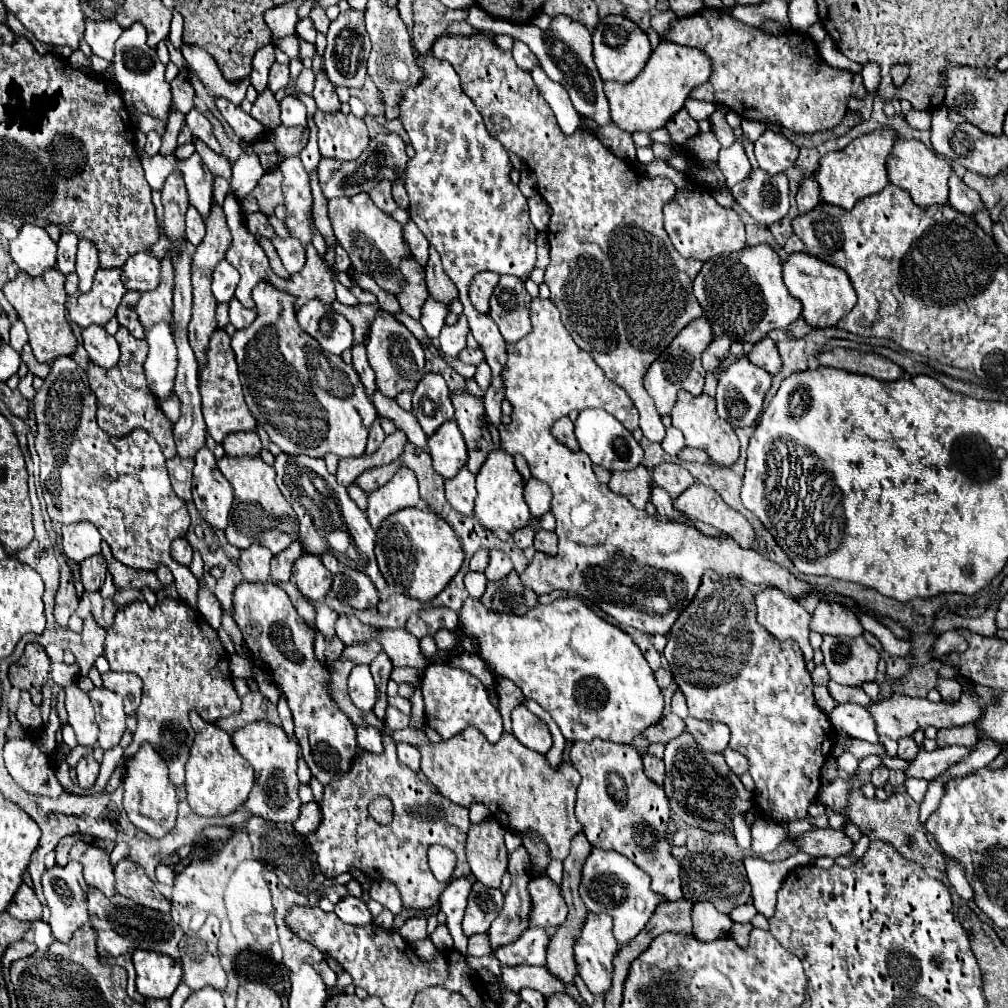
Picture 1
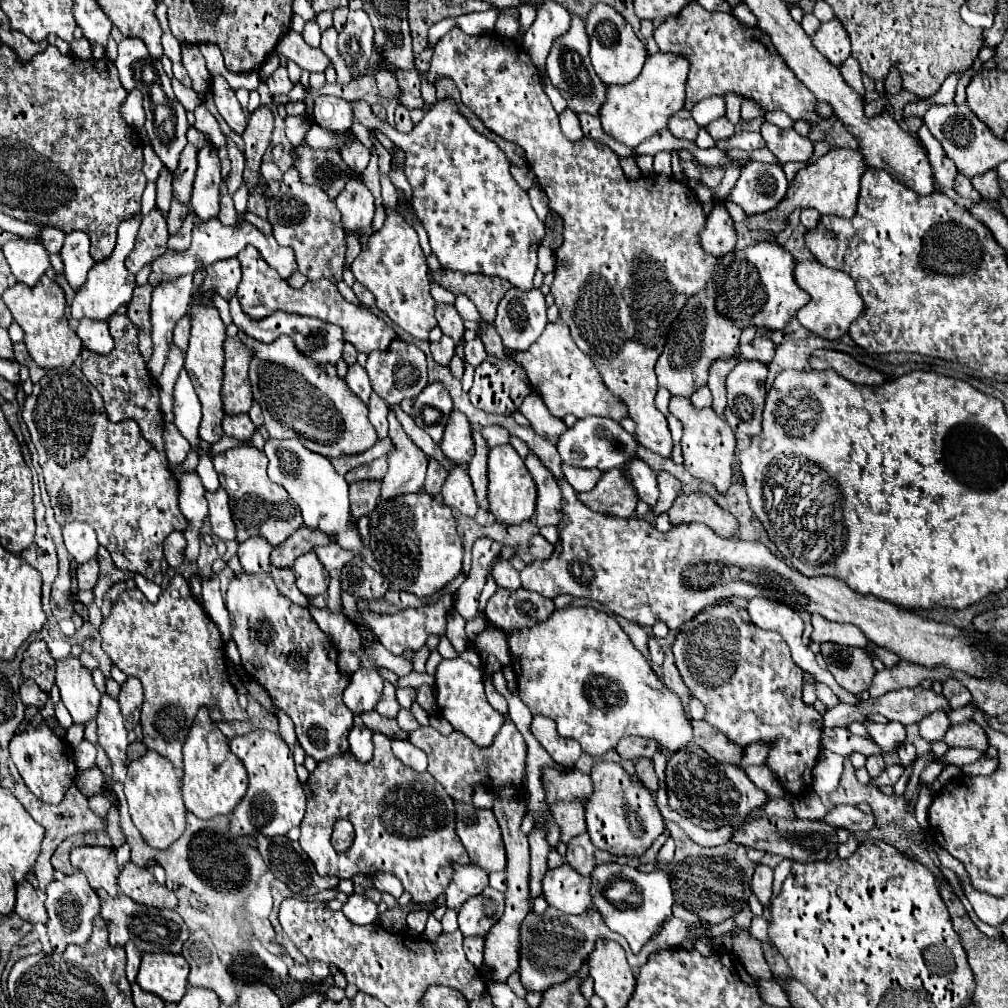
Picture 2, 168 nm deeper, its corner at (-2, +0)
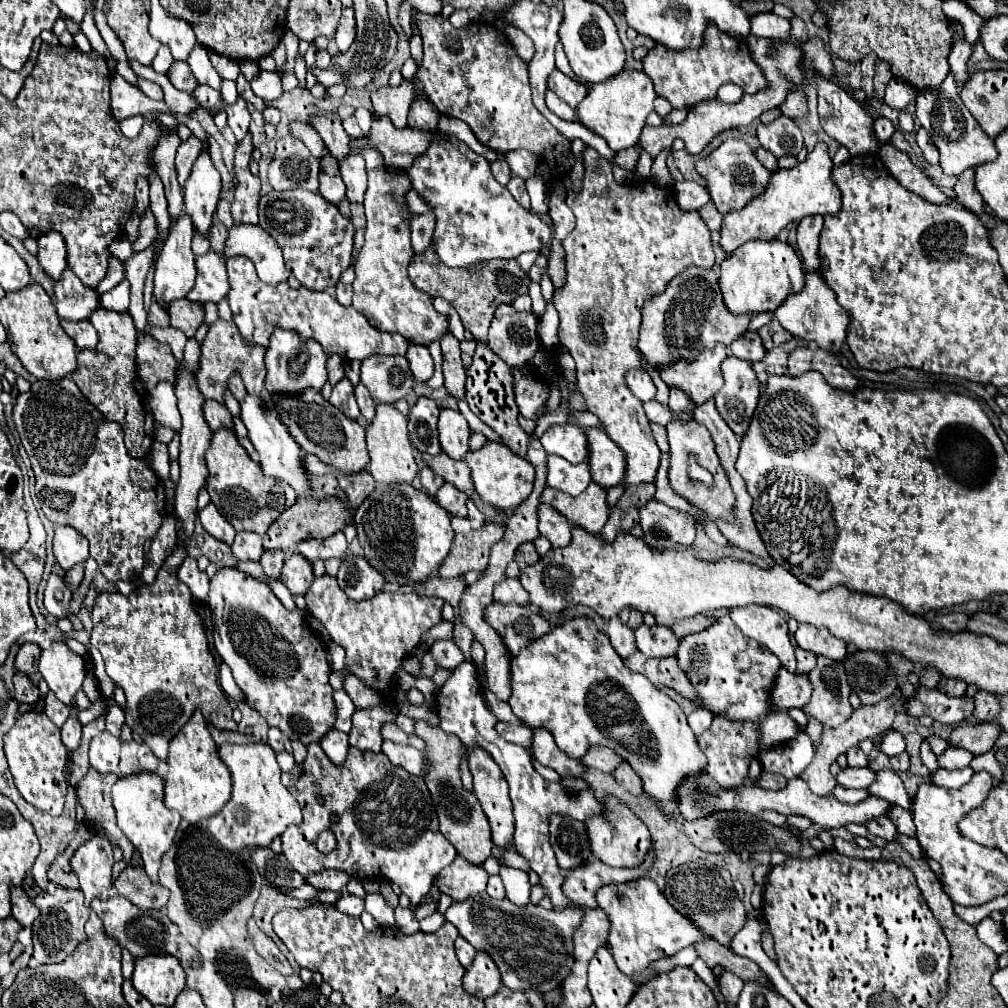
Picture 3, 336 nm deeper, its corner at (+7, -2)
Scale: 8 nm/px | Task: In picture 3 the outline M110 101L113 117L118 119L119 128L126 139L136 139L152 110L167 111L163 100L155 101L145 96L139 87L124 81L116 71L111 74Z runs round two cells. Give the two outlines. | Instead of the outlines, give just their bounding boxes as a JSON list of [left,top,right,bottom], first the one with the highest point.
[[110,71,168,121],[118,115,147,140]]

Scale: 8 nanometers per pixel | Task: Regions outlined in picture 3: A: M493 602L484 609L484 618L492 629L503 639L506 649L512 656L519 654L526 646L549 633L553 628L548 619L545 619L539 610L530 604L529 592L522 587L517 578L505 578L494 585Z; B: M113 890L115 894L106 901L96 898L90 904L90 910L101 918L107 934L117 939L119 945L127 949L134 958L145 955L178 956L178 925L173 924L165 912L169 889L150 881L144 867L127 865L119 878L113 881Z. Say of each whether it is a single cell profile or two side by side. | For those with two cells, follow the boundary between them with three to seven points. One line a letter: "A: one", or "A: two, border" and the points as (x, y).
A: two, border (493, 602), (511, 603), (529, 604)
B: two, border (115, 893), (128, 898), (140, 908), (164, 910)

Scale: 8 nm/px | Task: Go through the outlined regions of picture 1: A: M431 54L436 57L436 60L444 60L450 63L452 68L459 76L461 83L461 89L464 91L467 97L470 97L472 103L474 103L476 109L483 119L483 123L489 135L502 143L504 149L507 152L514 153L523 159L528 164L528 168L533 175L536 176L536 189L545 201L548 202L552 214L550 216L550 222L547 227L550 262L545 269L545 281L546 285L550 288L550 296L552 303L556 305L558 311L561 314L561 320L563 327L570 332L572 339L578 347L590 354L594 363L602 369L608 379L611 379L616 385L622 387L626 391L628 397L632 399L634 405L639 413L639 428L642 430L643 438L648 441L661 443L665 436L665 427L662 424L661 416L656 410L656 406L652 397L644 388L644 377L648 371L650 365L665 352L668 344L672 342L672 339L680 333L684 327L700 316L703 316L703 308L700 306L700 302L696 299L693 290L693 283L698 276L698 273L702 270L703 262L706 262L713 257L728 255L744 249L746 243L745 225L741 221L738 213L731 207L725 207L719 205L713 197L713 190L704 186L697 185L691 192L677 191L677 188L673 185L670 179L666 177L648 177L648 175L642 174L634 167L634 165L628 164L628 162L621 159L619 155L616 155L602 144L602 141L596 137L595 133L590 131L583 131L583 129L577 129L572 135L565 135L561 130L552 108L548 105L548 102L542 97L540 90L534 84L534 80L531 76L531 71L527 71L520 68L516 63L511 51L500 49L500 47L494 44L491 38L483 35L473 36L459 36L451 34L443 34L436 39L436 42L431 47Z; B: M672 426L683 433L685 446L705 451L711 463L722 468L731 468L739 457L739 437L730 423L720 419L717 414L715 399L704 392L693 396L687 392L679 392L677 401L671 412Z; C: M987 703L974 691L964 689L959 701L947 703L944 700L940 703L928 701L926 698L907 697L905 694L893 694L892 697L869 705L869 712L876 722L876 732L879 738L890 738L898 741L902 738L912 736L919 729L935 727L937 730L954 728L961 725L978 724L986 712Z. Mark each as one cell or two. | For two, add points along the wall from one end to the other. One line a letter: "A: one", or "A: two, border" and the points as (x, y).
A: two, border (677, 191), (662, 210), (665, 232), (672, 246), (682, 256), (702, 262)
B: one
C: one

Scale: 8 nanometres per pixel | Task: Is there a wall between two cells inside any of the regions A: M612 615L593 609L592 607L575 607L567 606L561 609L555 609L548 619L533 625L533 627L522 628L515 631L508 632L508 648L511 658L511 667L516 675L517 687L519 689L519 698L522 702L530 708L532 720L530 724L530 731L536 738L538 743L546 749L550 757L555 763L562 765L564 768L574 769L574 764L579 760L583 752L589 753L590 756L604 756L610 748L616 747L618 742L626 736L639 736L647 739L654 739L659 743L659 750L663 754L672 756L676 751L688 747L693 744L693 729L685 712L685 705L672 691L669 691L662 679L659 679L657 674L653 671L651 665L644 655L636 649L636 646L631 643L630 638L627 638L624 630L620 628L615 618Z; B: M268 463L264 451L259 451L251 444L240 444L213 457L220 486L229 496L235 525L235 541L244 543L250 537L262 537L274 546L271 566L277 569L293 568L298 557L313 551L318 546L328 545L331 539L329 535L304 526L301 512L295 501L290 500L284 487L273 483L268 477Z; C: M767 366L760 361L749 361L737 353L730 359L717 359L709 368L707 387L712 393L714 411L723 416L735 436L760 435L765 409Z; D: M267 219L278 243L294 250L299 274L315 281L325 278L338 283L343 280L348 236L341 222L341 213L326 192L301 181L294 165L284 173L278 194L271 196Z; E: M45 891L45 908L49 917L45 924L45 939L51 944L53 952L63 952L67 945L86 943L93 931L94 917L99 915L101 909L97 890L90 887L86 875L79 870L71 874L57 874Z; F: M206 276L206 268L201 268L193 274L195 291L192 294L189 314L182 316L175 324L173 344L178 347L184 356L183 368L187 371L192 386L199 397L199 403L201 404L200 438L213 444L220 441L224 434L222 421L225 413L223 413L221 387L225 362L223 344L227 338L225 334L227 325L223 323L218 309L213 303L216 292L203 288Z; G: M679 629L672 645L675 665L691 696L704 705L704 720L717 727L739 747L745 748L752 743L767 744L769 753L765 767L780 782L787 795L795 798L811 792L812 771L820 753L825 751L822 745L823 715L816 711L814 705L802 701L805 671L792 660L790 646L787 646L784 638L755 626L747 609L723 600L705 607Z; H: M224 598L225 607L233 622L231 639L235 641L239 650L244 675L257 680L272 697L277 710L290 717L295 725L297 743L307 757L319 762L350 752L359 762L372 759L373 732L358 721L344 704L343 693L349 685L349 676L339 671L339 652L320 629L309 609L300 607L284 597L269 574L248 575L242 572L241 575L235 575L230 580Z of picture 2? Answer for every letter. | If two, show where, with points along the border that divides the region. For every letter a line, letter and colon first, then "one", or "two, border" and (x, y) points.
A: two, border (533, 716), (542, 714), (549, 717), (557, 732), (565, 738), (572, 738), (583, 751)
B: two, border (303, 526), (300, 526), (274, 547)
C: two, border (741, 358), (725, 376), (724, 390), (726, 403), (723, 415)
D: one
E: one
F: two, border (189, 314), (190, 332), (185, 356)
G: one
H: two, border (357, 720), (350, 727), (346, 736), (349, 751)

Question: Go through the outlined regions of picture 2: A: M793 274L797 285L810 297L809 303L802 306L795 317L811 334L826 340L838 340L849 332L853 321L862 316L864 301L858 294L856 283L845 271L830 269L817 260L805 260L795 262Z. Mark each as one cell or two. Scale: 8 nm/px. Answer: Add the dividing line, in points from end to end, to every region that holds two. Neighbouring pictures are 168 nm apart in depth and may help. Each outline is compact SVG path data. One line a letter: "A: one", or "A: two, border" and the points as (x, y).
A: one

